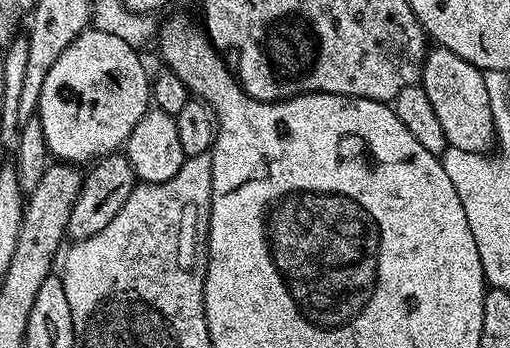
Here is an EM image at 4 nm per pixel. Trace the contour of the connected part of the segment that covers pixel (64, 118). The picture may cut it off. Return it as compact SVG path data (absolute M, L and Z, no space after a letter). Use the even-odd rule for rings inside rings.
M94 28L84 30L69 48L65 48L65 52L61 52L61 56L57 56L57 64L49 68L45 84L41 84L37 111L41 128L45 128L47 153L52 159L63 164L91 164L126 147L129 132L133 132L137 120L141 120L152 105L151 78L139 56L140 51L125 44L120 37Z

